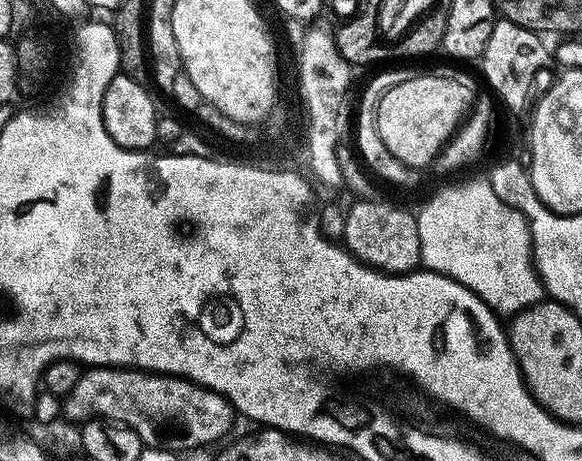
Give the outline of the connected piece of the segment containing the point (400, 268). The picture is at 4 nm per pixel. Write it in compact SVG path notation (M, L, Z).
M359 200L347 208L346 229L342 243L362 263L389 275L406 275L421 266L420 238L416 215L396 203Z

